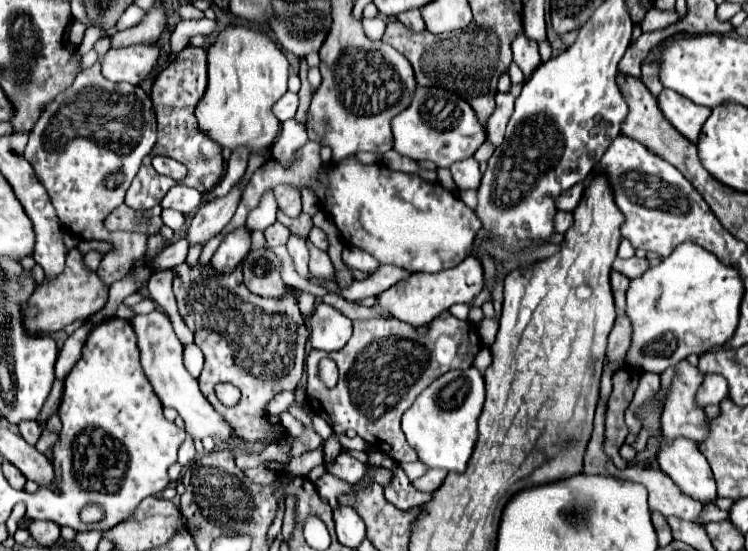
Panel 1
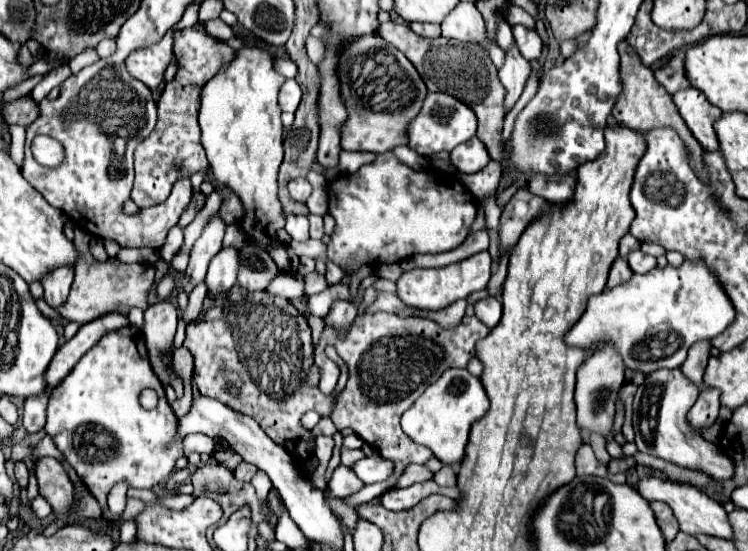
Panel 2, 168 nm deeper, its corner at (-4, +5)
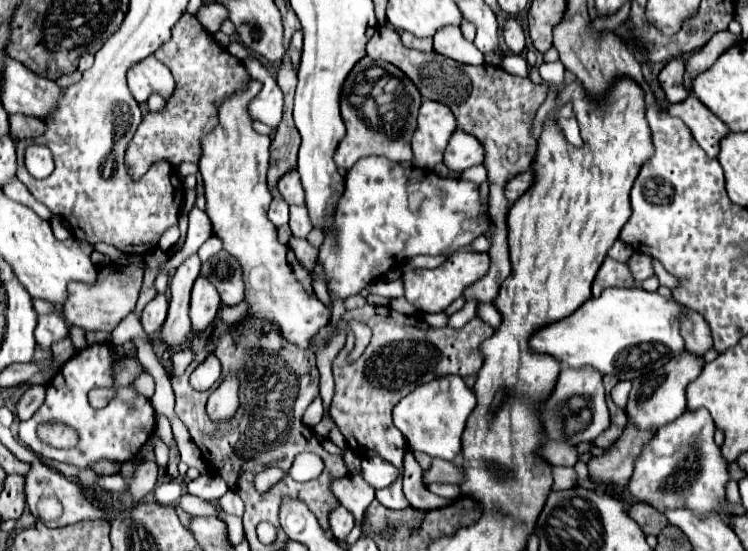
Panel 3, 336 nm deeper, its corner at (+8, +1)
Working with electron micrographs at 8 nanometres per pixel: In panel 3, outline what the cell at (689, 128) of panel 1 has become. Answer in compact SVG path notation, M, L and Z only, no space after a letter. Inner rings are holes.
M690 95L682 103L668 105L668 111L690 127L694 139L708 153L708 157L718 157L720 141L730 133L730 129L704 103L700 103L698 97Z

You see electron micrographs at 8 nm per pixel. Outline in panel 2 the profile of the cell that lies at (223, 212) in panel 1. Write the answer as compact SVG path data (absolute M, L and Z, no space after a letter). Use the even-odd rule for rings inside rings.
M216 211L208 219L202 235L198 237L198 241L194 243L194 247L190 251L190 263L188 263L186 279L184 279L184 291L186 293L190 293L192 287L206 277L210 259L222 249L224 231L226 231L226 223L224 223L220 211Z

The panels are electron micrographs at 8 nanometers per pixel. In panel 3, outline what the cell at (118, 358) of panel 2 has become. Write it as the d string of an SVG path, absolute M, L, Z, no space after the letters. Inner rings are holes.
M90 345L88 349L76 353L60 371L56 377L48 383L48 393L44 405L24 423L24 445L30 447L36 455L42 455L46 459L56 459L64 463L72 463L78 467L88 467L94 461L110 459L116 463L124 463L134 459L134 455L140 451L140 447L150 439L154 431L154 409L150 401L142 395L138 395L130 385L116 389L116 397L104 407L94 409L88 403L88 391L94 387L112 387L114 367L114 349L112 345ZM42 421L62 421L70 427L74 427L80 433L80 443L72 449L54 449L46 443L42 443L36 435L36 427Z

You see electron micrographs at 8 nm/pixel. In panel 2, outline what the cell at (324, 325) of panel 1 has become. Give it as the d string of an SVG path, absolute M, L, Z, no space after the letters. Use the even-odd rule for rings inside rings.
M336 301L332 305L330 315L324 319L326 325L330 325L332 329L338 331L338 335L346 335L352 321L356 317L356 307L350 301Z

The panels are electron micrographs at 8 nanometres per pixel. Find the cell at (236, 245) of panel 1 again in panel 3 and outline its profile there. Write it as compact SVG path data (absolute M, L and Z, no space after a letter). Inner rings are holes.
M198 277L192 287L192 301L190 301L190 321L194 335L204 335L220 307L220 297L214 285L204 277Z

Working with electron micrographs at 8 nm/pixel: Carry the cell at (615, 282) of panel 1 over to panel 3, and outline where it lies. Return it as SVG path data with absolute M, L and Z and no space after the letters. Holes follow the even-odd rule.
M606 257L592 283L592 295L598 297L608 287L634 287L634 285L636 283L634 283L634 277L632 277L628 265Z

